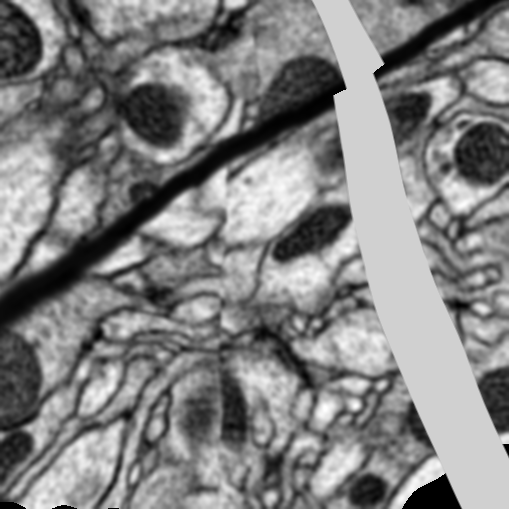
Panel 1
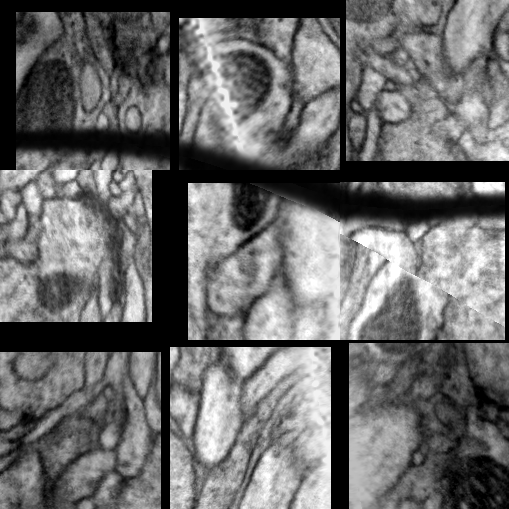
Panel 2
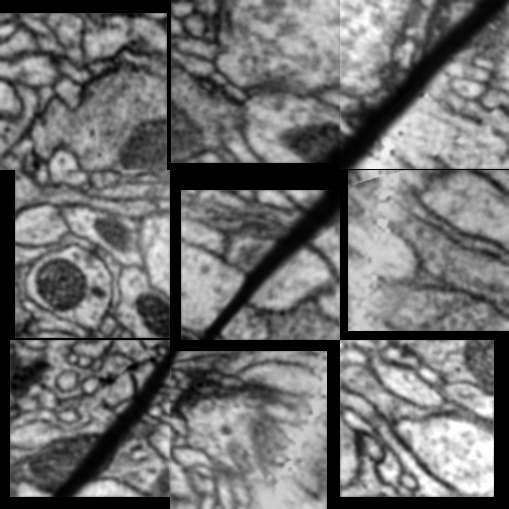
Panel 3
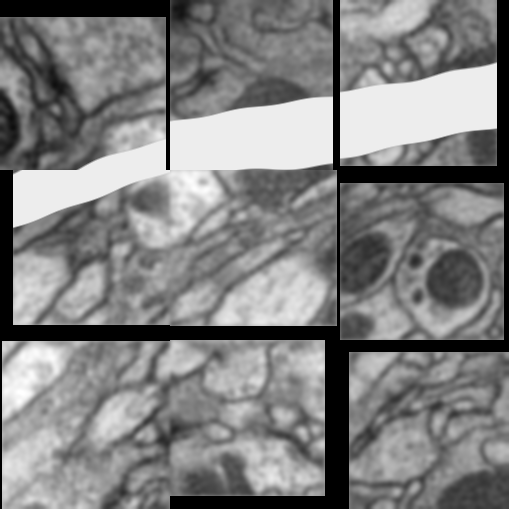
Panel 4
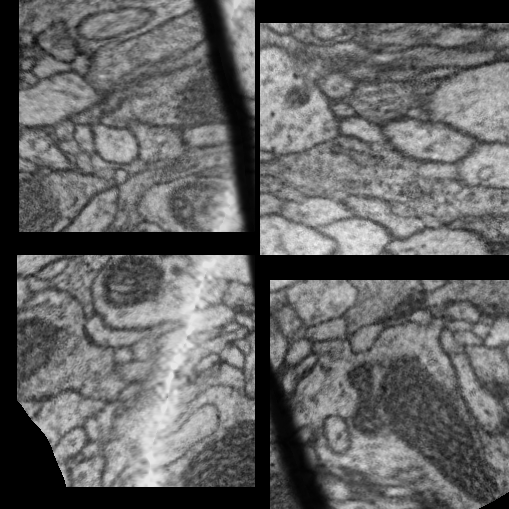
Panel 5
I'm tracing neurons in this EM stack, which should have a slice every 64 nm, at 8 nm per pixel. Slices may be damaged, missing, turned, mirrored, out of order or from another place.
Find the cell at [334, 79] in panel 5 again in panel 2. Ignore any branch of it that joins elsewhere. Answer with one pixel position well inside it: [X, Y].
[425, 386]

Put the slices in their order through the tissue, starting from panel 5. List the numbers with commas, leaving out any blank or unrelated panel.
5, 4, 1, 3, 2

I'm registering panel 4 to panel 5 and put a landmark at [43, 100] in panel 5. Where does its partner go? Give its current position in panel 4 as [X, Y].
[381, 22]

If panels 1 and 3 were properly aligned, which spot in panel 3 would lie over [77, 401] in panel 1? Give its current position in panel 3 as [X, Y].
[439, 392]

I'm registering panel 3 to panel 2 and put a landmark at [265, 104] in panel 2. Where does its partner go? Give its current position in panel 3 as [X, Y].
[73, 262]

